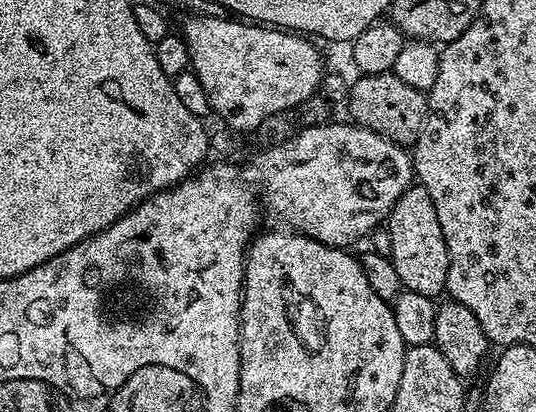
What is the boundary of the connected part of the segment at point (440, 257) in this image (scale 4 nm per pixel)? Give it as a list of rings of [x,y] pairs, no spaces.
[[[420,184],[410,188],[396,199],[384,228],[392,239],[390,261],[396,267],[403,286],[420,295],[437,298],[446,288],[448,271],[448,247],[444,243],[444,231],[440,231],[440,219],[436,219],[436,207],[432,207],[432,195]]]

